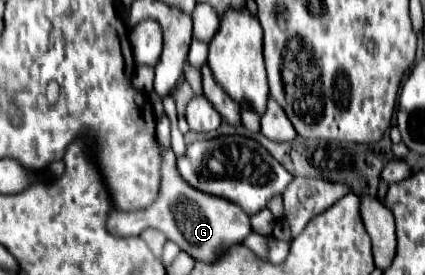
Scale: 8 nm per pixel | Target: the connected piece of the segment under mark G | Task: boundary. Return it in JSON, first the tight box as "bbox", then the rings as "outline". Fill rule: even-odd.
{"bbox":[107,113,249,259],"outline":[[[163,113],[161,121],[157,123],[157,137],[159,143],[163,145],[161,157],[163,157],[163,185],[161,185],[161,195],[157,197],[157,203],[153,207],[147,207],[145,211],[111,211],[107,217],[107,231],[115,237],[129,237],[129,235],[139,235],[145,227],[157,227],[167,235],[167,239],[175,241],[183,251],[193,255],[195,259],[215,259],[233,243],[241,243],[247,233],[249,233],[249,215],[235,203],[215,197],[209,193],[203,193],[181,177],[177,171],[177,157],[171,151],[169,143],[169,131],[171,131],[170,121]]]}

